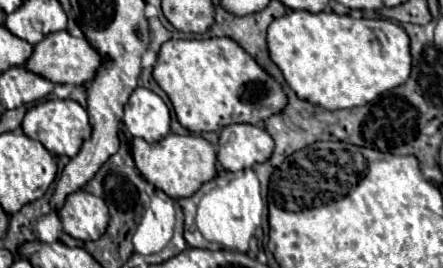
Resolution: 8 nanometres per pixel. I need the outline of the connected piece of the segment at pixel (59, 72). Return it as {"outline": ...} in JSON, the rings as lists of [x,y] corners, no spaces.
{"outline":[[[58,31],[58,33],[44,37],[34,47],[34,53],[26,63],[26,67],[30,71],[44,75],[46,79],[50,79],[54,83],[64,83],[64,85],[86,85],[86,83],[90,83],[102,65],[104,65],[102,55],[88,43],[88,39],[72,37],[68,31]]]}

